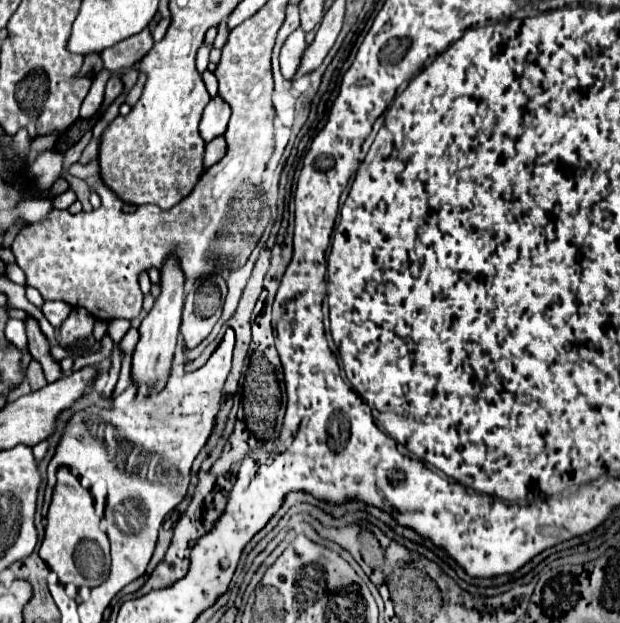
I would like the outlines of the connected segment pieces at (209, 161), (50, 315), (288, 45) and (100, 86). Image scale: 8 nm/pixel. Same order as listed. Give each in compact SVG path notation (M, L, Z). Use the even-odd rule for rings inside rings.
M217 137L211 143L207 143L207 147L205 147L205 169L209 169L213 163L221 161L225 151L227 151L227 143L223 137Z
M45 301L45 303L41 305L41 311L43 311L45 319L47 319L55 329L59 329L61 323L67 319L71 307L69 307L67 303L61 303L61 301Z
M295 29L287 37L287 41L285 41L283 49L281 49L281 57L279 57L279 61L281 61L281 73L283 73L283 77L287 81L293 81L293 77L295 77L299 65L301 65L301 57L303 57L305 49L307 49L305 33L301 29Z
M105 69L95 75L93 85L91 85L91 89L89 89L89 93L87 93L87 97L85 97L83 105L81 105L81 117L83 119L89 119L99 111L99 107L103 103L103 89L105 89L107 79L109 79L109 73Z

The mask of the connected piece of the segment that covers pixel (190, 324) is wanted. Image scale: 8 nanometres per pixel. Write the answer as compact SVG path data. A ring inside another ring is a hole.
M193 291L187 295L185 307L183 307L183 323L181 323L181 339L187 349L195 349L213 329L215 321L219 319L219 311L209 317L201 319L195 315L195 305L193 305Z

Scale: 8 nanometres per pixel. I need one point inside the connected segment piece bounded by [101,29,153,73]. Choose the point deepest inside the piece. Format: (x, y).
(125, 55)

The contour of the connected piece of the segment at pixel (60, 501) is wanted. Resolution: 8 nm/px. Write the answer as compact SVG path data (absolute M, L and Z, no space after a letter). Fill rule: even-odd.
M61 467L57 471L57 487L55 487L55 493L53 493L53 501L51 501L51 507L49 507L49 513L47 513L47 527L45 527L45 539L41 543L41 549L39 549L39 557L49 565L49 569L53 573L57 573L59 581L63 585L67 583L73 583L75 587L97 587L103 579L103 573L101 575L95 575L95 573L89 573L85 575L81 569L79 569L79 563L75 559L75 549L77 545L83 541L83 539L93 539L97 541L97 547L101 549L101 559L103 561L109 561L109 539L107 535L99 529L99 517L95 513L95 507L93 507L93 497L91 493L81 487L79 479L65 467Z

